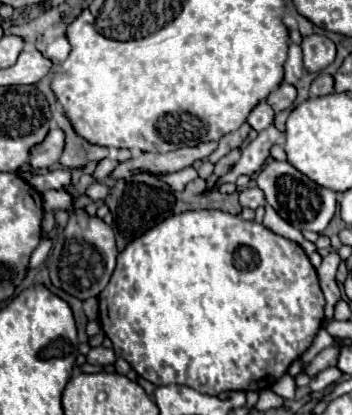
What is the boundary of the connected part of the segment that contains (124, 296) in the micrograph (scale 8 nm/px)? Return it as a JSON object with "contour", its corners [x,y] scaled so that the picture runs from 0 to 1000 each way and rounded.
{"contour":[[[523,508],[432,547],[420,561],[375,581],[335,614],[318,677],[307,682],[307,696],[284,706],[278,720],[284,720],[284,778],[301,807],[318,817],[330,855],[358,865],[398,908],[420,913],[438,928],[489,928],[489,923],[534,928],[591,952],[625,952],[631,942],[744,942],[773,933],[818,894],[830,870],[841,870],[886,831],[886,817],[909,793],[926,735],[915,696],[903,687],[898,648],[886,643],[881,624],[869,619],[864,600],[847,586],[773,561],[739,537],[710,537],[676,518],[653,518],[636,508]]]}

